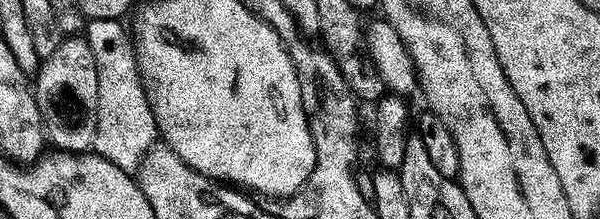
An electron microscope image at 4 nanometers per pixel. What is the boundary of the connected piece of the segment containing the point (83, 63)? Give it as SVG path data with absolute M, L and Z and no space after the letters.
M79 36L66 39L54 56L42 63L35 84L48 141L58 151L90 154L97 146L97 120L100 108L100 72L90 43Z

